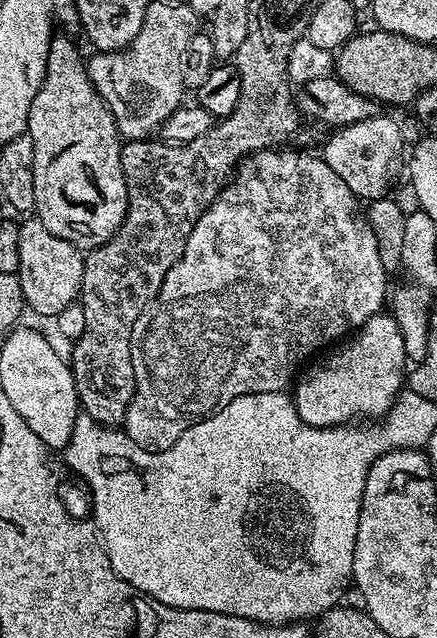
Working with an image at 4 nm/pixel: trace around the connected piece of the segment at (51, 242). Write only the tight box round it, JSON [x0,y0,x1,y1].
[18,215,85,319]

